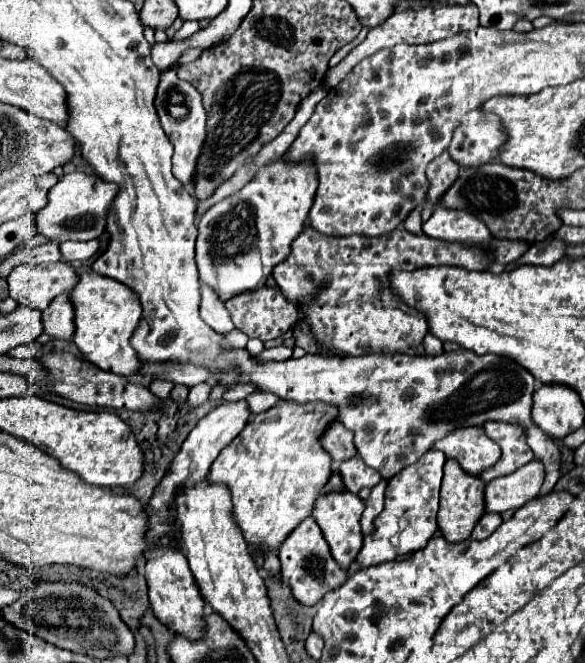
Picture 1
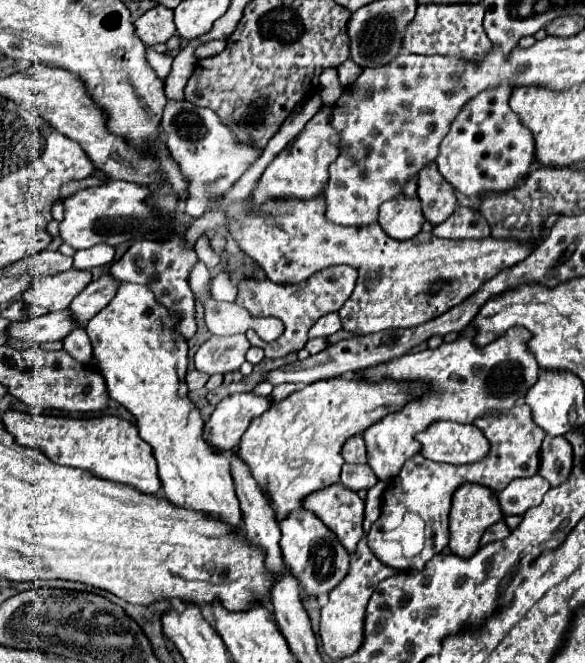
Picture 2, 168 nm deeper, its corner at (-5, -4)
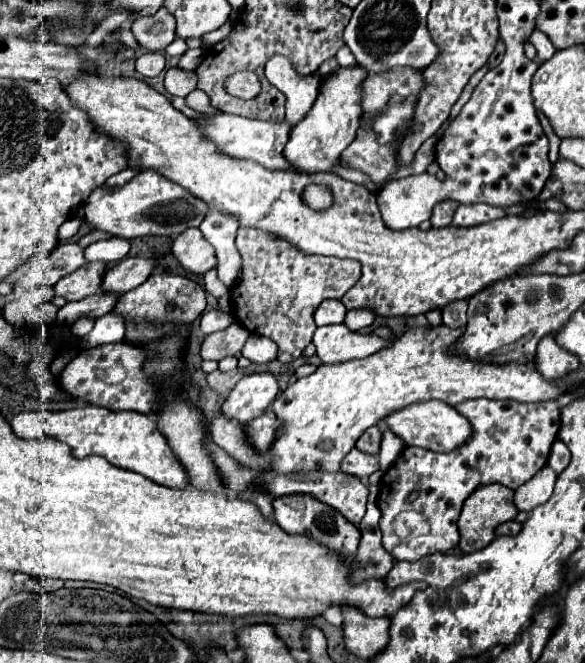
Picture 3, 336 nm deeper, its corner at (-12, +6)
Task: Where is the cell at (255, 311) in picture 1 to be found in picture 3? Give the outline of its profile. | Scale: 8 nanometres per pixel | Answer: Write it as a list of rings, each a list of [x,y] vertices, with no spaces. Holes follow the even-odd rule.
[[[240,227],[236,249],[242,257],[242,275],[230,289],[232,315],[250,333],[270,337],[278,345],[278,361],[282,363],[298,359],[312,341],[316,331],[314,311],[318,305],[326,299],[342,299],[360,279],[360,263],[300,253],[288,241],[262,229]]]

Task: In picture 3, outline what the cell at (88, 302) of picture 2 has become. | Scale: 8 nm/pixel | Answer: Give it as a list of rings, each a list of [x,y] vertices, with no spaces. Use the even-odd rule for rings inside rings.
[[[140,257],[122,259],[116,267],[106,271],[102,281],[102,291],[112,291],[122,295],[144,283],[154,269],[156,269],[154,259],[140,259]]]

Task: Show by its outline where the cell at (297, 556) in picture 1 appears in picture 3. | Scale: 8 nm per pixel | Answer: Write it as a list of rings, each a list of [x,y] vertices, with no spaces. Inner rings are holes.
[[[284,495],[272,501],[274,509],[274,521],[288,533],[292,535],[308,535],[314,537],[316,541],[324,543],[328,549],[340,551],[344,557],[354,559],[358,541],[360,541],[360,531],[356,525],[352,525],[340,511],[332,509],[330,505],[314,499],[312,495]]]

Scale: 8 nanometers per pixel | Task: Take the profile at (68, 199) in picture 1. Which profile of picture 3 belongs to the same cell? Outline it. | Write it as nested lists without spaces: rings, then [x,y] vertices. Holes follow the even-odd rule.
[[[154,169],[140,171],[130,183],[126,183],[124,187],[116,187],[112,191],[98,187],[84,203],[86,221],[90,225],[122,239],[134,239],[146,235],[176,237],[190,227],[198,227],[208,215],[208,211],[210,209],[202,199],[196,199],[184,187],[168,181]]]

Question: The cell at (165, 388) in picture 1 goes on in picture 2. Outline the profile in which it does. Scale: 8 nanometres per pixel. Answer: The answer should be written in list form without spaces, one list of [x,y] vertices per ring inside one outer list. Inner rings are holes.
[[[189,371],[185,383],[187,383],[189,391],[195,391],[195,389],[201,389],[201,387],[207,383],[207,379],[209,379],[209,377],[207,377],[205,373],[201,373],[201,371]]]

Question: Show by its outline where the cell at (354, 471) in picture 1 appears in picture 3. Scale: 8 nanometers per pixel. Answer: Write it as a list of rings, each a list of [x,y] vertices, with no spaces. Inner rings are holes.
[[[352,449],[344,459],[342,459],[342,465],[340,469],[344,473],[350,473],[362,481],[366,481],[374,471],[378,471],[378,457],[376,455],[368,455],[368,453],[362,453],[358,449]]]

